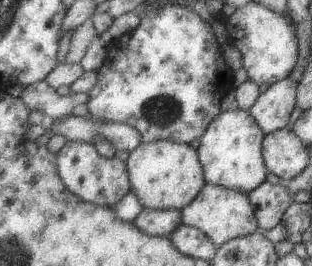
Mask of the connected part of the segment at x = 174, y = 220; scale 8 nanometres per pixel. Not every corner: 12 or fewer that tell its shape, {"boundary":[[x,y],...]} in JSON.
{"boundary":[[142,207],[133,223],[168,237],[182,225],[181,210]]}

